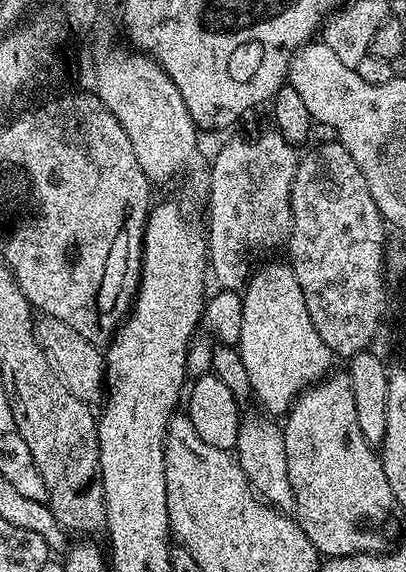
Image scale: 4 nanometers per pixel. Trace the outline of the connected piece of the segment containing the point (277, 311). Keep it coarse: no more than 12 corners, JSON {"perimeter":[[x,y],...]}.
{"perimeter":[[287,260],[242,296],[252,397],[287,414],[333,372]]}

